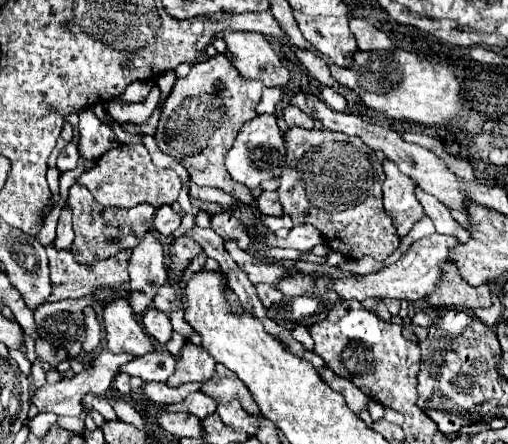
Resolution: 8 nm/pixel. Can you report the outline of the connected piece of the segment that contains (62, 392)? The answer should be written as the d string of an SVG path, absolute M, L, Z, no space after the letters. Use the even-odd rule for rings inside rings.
M101 349L101 353L95 357L95 363L91 369L85 369L81 371L79 375L73 375L69 379L61 379L59 383L45 383L41 389L35 391L33 395L33 405L39 409L39 411L51 411L55 415L71 415L71 417L79 417L81 413L77 413L79 409L79 403L81 403L81 397L87 395L87 393L95 393L95 395L103 395L107 393L107 389L111 387L113 379L117 377L117 373L121 371L121 367L131 361L133 357L131 355L115 355L107 349Z

